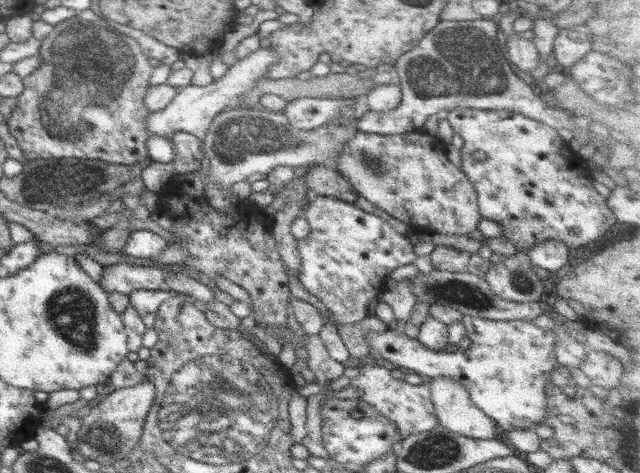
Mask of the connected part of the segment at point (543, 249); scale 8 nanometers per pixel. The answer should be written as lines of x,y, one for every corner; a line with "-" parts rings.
546,239
528,249
526,255
532,266
554,274
554,269
560,269
567,263
569,250
562,241

